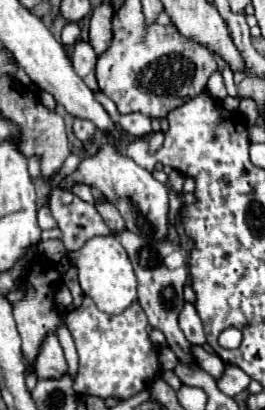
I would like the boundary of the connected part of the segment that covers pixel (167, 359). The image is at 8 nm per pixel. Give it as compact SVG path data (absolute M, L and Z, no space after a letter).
M162 347L160 349L160 365L162 365L162 371L168 371L168 369L174 369L178 363L176 355L172 353L170 347Z

